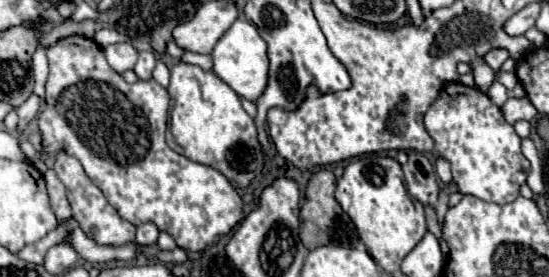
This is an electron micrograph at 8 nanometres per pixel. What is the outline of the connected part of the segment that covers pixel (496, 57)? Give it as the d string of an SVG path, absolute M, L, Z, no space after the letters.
M493 48L491 52L485 54L485 62L487 62L493 70L499 70L501 64L503 64L507 58L509 58L507 50L501 50L501 48Z

